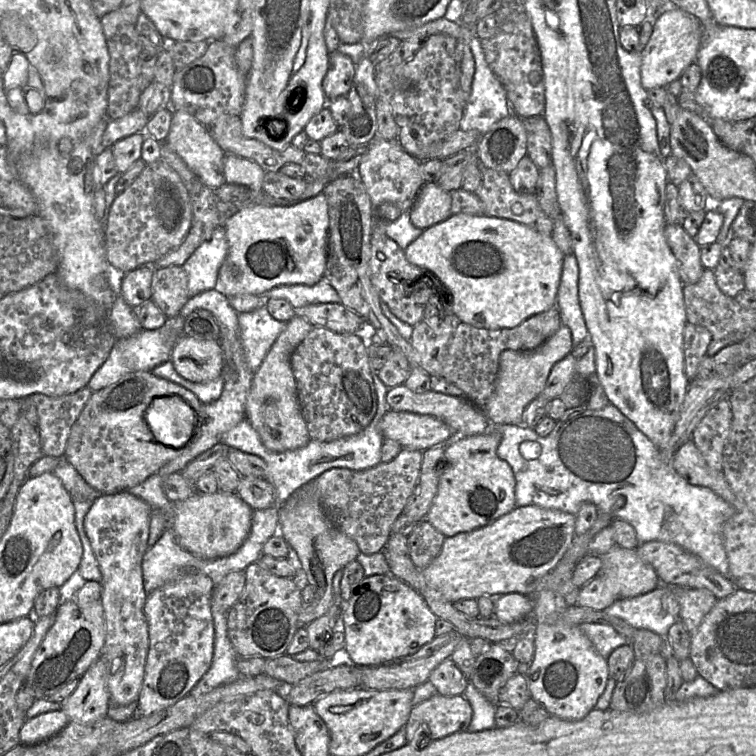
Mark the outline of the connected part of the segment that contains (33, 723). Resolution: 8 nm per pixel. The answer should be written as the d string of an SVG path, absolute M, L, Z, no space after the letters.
M61 709L27 719L20 729L19 745L34 746L43 743L69 723L68 717Z

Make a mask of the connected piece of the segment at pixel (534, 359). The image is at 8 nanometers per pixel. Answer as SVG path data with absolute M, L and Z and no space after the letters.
M562 325L554 335L536 349L502 351L494 391L484 407L490 423L494 426L523 425L525 409L543 391L553 366L570 355L573 347L571 331L567 326Z

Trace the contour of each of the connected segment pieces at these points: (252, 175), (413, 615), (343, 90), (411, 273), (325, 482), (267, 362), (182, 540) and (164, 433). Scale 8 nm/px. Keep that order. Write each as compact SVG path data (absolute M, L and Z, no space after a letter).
M225 154L224 175L227 184L243 185L256 192L263 190L265 171L249 159Z
M388 575L364 577L347 602L340 625L345 637L342 658L359 667L391 663L411 656L435 636L437 616L424 598L407 583Z
M338 50L329 53L328 70L322 83L327 101L347 96L353 86L355 65L350 57Z
M373 225L371 235L370 279L381 301L387 304L397 318L411 326L432 316L439 318L444 316L455 317L452 311L451 295L441 281L429 270L410 263L404 250L383 231L375 229L375 225Z
M403 449L390 462L380 462L374 467L359 471L332 468L315 479L327 517L357 543L360 553L371 555L386 548L391 527L403 513L417 486L422 462L422 451Z
M295 314L286 324L254 373L246 400L246 419L257 431L264 446L274 452L302 448L310 437L298 401L297 387L291 367L291 354L309 334L313 325Z
M217 491L213 494L195 493L189 498L173 502L169 527L178 544L202 559L216 559L235 553L250 533L254 510L236 493Z
M157 398L146 413L154 437L161 443L181 448L189 442L199 422L198 413L182 398Z

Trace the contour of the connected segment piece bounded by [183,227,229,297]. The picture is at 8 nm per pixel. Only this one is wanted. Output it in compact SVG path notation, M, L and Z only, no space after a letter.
M224 227L214 230L211 238L201 244L183 265L188 276L188 292L193 297L214 289L219 269L228 254L228 241Z

